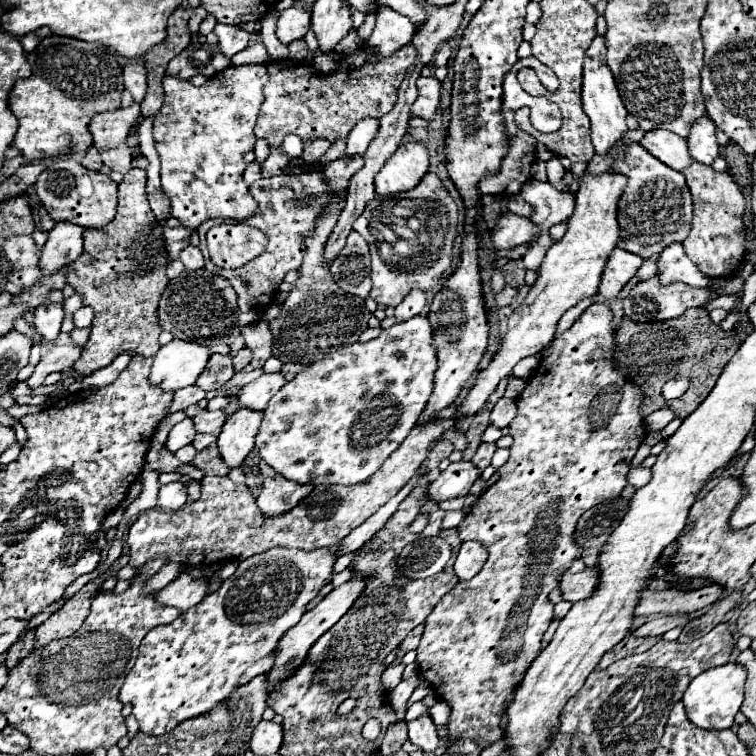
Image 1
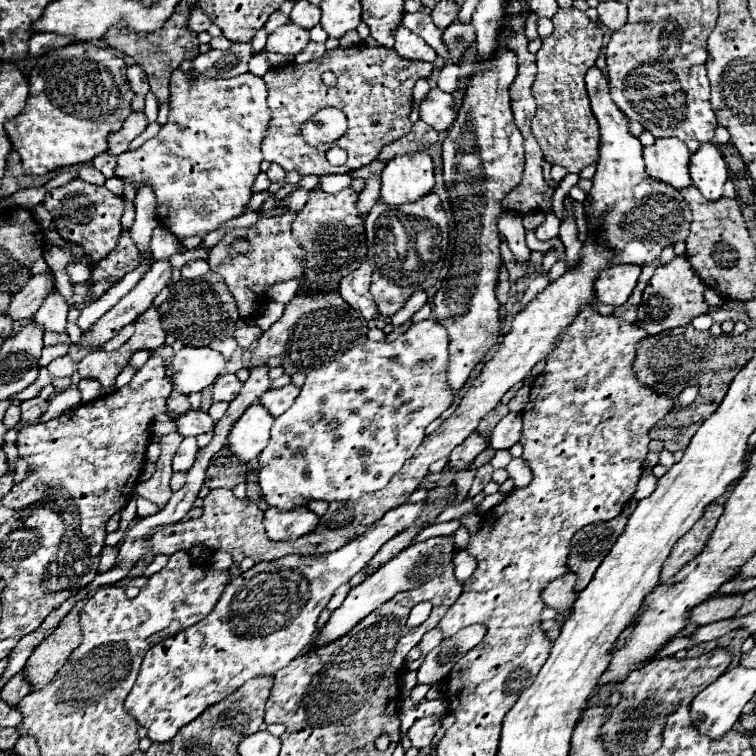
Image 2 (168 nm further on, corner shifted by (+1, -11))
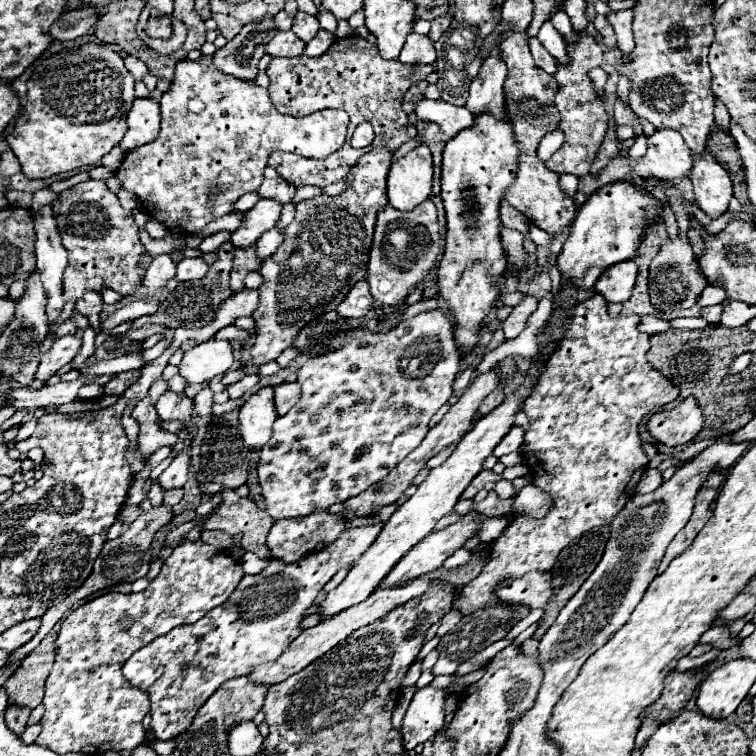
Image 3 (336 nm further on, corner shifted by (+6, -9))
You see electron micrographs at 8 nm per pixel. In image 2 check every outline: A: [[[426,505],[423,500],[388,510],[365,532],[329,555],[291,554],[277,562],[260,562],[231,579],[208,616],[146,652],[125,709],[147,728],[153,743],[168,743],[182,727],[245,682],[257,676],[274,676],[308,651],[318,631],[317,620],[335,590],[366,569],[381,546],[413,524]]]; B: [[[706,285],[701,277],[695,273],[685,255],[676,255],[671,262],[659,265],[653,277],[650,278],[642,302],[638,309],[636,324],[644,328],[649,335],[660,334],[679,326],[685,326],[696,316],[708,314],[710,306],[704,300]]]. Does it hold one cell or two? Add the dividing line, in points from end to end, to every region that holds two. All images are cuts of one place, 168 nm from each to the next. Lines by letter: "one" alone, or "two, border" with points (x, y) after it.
A: one
B: one

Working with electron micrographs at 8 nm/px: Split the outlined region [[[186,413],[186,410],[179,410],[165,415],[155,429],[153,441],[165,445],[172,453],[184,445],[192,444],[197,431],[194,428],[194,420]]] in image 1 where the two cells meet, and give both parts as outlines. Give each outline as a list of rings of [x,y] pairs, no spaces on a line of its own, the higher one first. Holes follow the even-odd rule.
[[[186,410],[183,411],[176,411],[174,413],[168,413],[168,415],[165,415],[164,419],[160,421],[159,425],[157,425],[154,435],[153,435],[153,441],[156,441],[158,443],[161,443],[161,445],[165,445],[168,434],[170,434],[170,431],[176,423],[179,421],[184,420],[186,418]]]
[[[186,416],[184,420],[179,421],[172,427],[165,447],[168,451],[175,453],[175,451],[178,451],[184,445],[192,444],[195,435],[197,435],[197,431],[194,428],[194,420]]]

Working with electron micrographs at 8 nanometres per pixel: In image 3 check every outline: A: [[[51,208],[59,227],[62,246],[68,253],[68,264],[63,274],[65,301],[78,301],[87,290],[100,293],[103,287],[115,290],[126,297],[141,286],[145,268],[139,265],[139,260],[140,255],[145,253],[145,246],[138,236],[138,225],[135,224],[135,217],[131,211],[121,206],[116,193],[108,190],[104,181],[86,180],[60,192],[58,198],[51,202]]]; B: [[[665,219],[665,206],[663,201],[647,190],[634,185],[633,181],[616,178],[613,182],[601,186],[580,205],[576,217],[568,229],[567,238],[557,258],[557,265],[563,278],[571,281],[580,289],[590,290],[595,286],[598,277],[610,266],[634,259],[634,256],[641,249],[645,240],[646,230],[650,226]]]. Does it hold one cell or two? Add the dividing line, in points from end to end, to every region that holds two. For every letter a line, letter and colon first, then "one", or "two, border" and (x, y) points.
A: one
B: one

